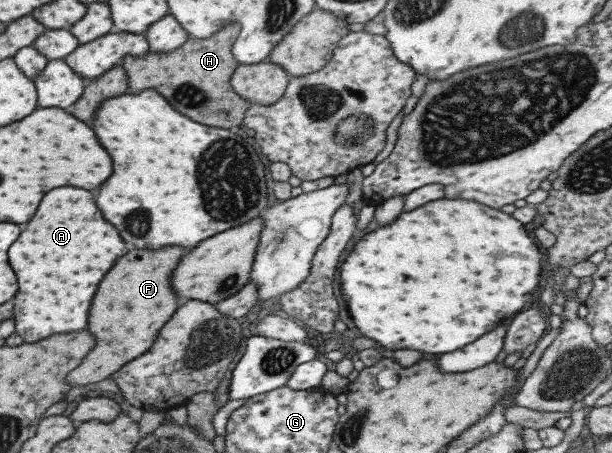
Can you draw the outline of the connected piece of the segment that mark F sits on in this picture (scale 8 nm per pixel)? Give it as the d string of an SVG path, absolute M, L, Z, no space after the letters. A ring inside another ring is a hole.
M175 246L163 250L131 250L115 262L115 266L99 284L89 312L87 330L95 336L97 344L81 362L81 366L67 376L67 384L97 384L151 348L159 328L179 306L177 296L169 288L169 278L181 254L183 250Z

